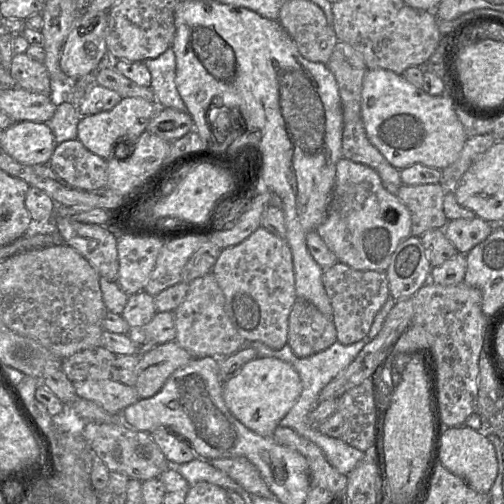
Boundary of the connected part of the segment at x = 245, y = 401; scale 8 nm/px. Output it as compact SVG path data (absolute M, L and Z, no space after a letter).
M258 356L223 384L223 399L230 413L245 427L261 436L272 437L301 391L300 376L290 363L275 357Z

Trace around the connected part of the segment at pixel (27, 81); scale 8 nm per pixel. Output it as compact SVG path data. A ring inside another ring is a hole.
M25 53L14 54L9 71L15 86L51 96L52 80L44 62L32 59Z

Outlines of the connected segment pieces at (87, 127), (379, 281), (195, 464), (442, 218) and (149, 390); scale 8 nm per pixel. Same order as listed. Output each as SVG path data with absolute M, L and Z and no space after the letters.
M122 98L111 110L81 117L77 127L77 139L93 154L108 160L112 157L116 146L122 144L135 144L140 135L158 111L155 102L141 98Z
M337 262L323 269L322 282L332 305L332 321L337 331L337 341L350 345L366 338L375 316L390 296L386 272L356 270Z
M196 457L190 462L171 466L173 466L182 475L190 486L198 482L208 482L218 485L227 491L235 491L239 495L241 492L246 492L246 490L237 482L214 467L210 463L210 460L204 460Z
M440 183L419 184L414 186L401 185L396 195L410 211L411 235L413 236L420 237L430 229L443 229L449 221L443 210L444 190Z
M175 341L156 345L140 356L137 381L133 386L140 399L154 396L169 376L193 357Z

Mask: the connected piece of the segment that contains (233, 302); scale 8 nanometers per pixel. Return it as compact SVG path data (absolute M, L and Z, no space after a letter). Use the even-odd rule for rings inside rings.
M259 227L240 244L223 249L211 273L223 292L227 316L247 343L259 341L272 349L287 344L289 315L297 295L292 252L286 239Z

